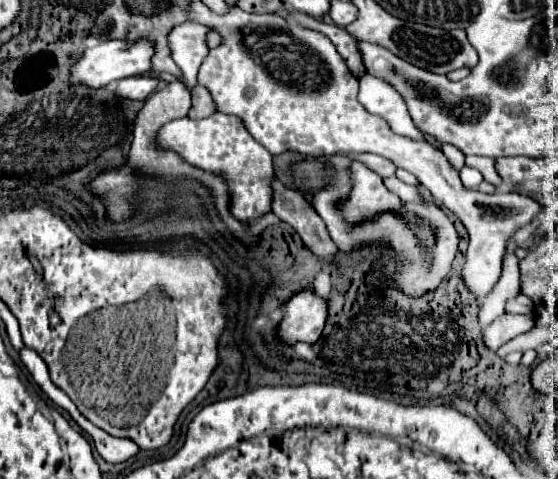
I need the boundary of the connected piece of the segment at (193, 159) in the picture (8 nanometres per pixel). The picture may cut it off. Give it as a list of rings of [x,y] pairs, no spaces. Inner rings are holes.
[[[215,113],[205,119],[175,119],[161,127],[159,145],[179,153],[191,165],[221,173],[231,189],[231,213],[239,221],[253,221],[271,211],[271,181],[275,175],[271,153],[251,137],[239,117]]]

